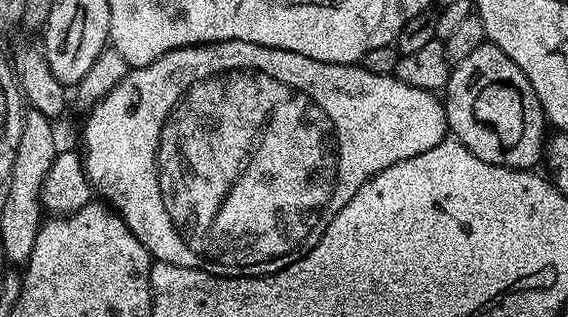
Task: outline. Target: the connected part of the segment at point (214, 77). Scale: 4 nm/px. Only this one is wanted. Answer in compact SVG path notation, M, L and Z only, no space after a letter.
M223 40L217 44L198 44L190 48L175 48L166 54L162 54L162 58L158 58L146 66L129 70L126 78L122 78L118 82L118 86L114 86L114 90L110 90L110 94L106 94L106 98L102 98L99 104L95 104L87 113L87 116L88 121L84 124L82 155L84 157L84 169L88 175L88 180L93 186L95 195L101 201L111 205L117 216L124 218L126 226L132 231L134 238L138 238L138 242L142 242L142 246L146 246L146 250L152 255L153 261L161 264L197 268L215 276L269 276L294 262L298 262L298 258L305 256L320 241L322 234L328 231L334 214L338 214L338 210L342 210L342 206L346 206L346 202L350 202L350 198L354 198L356 191L371 176L376 176L379 172L385 172L387 168L402 162L406 158L414 158L418 154L426 154L426 150L434 150L434 146L438 146L449 135L448 119L444 113L444 105L437 93L418 90L414 86L402 82L394 74L390 76L370 74L370 70L366 70L359 63L327 64L326 62L318 62L314 58L306 58L306 54L294 54L290 50L267 48L266 46L258 46L254 42L238 42L237 40Z

